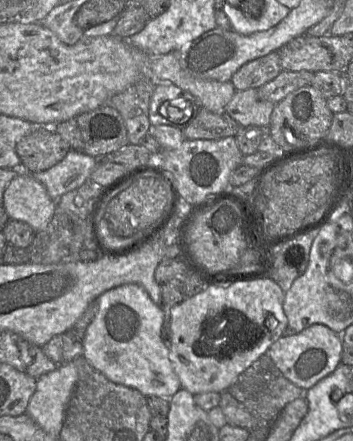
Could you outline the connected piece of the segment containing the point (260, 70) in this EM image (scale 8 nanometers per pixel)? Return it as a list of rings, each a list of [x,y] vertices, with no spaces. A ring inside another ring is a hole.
[[[274,51],[244,64],[234,73],[231,82],[237,91],[249,88],[259,89],[281,72],[279,53]]]

